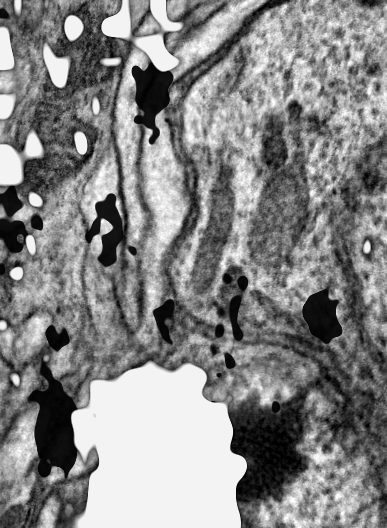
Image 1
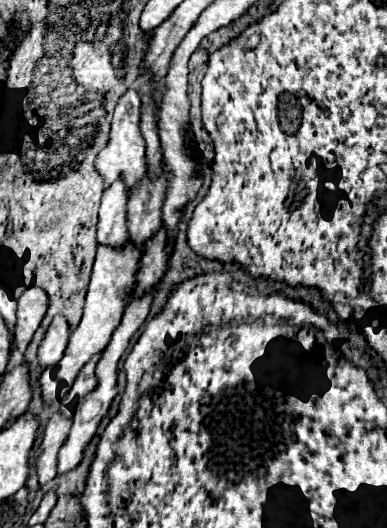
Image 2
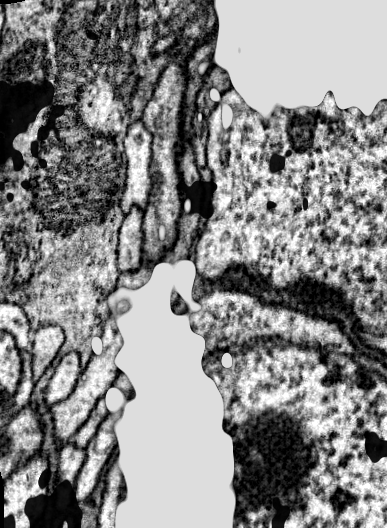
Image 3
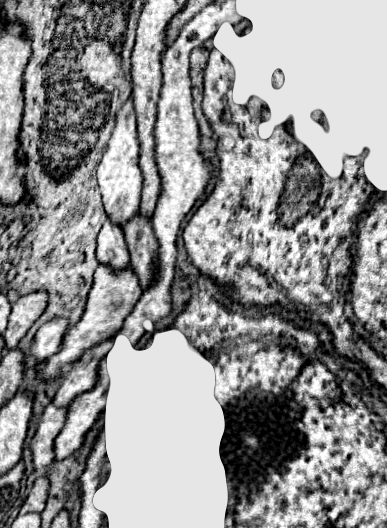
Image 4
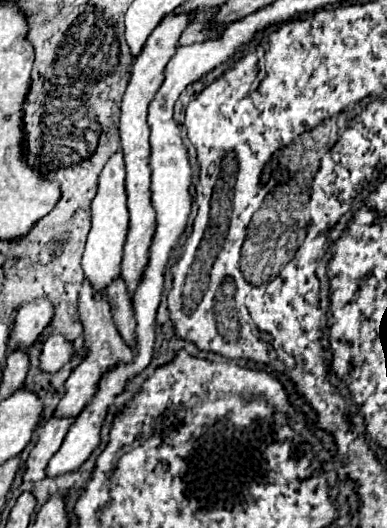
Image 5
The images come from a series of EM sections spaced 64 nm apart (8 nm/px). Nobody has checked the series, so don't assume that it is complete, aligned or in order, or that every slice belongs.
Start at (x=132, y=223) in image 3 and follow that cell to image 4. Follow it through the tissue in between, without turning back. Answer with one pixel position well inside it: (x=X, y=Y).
(x=112, y=247)

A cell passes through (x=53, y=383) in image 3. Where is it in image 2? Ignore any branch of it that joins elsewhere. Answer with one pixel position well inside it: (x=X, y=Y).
(x=54, y=346)

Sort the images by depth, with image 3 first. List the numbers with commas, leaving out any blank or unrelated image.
3, 2, 4, 1, 5

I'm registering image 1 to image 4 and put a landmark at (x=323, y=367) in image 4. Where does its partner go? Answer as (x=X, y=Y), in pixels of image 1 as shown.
(x=334, y=387)

